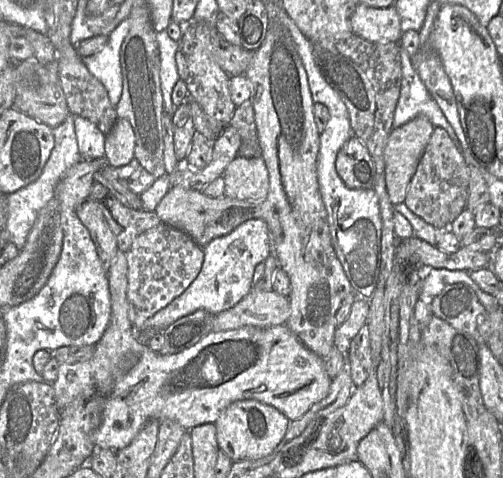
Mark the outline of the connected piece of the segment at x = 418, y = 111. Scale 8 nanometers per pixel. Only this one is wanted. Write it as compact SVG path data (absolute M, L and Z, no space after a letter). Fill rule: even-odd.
M401 48L402 81L400 96L394 112L393 129L398 128L418 116L425 116L435 127L447 131L457 148L462 152L452 126L447 121L438 104L429 94L406 50Z

